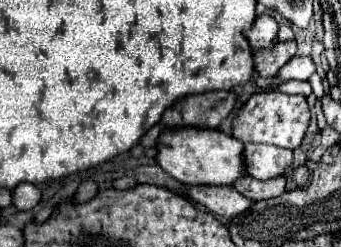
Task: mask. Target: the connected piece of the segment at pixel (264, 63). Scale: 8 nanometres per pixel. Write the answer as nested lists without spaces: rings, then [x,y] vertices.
[[[296,41],[276,43],[272,49],[266,51],[252,51],[254,71],[260,77],[274,77],[276,71],[294,57],[294,53],[296,53]]]

